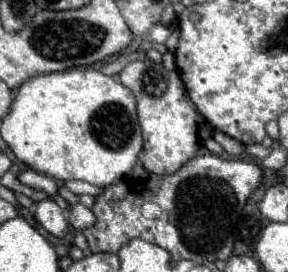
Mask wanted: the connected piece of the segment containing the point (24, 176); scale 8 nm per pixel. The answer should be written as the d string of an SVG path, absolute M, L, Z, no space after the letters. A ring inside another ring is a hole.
M20 169L18 173L18 181L32 187L32 189L40 189L40 191L46 191L48 195L54 195L54 179L44 175L44 173L38 173L38 171L32 171L32 169Z

